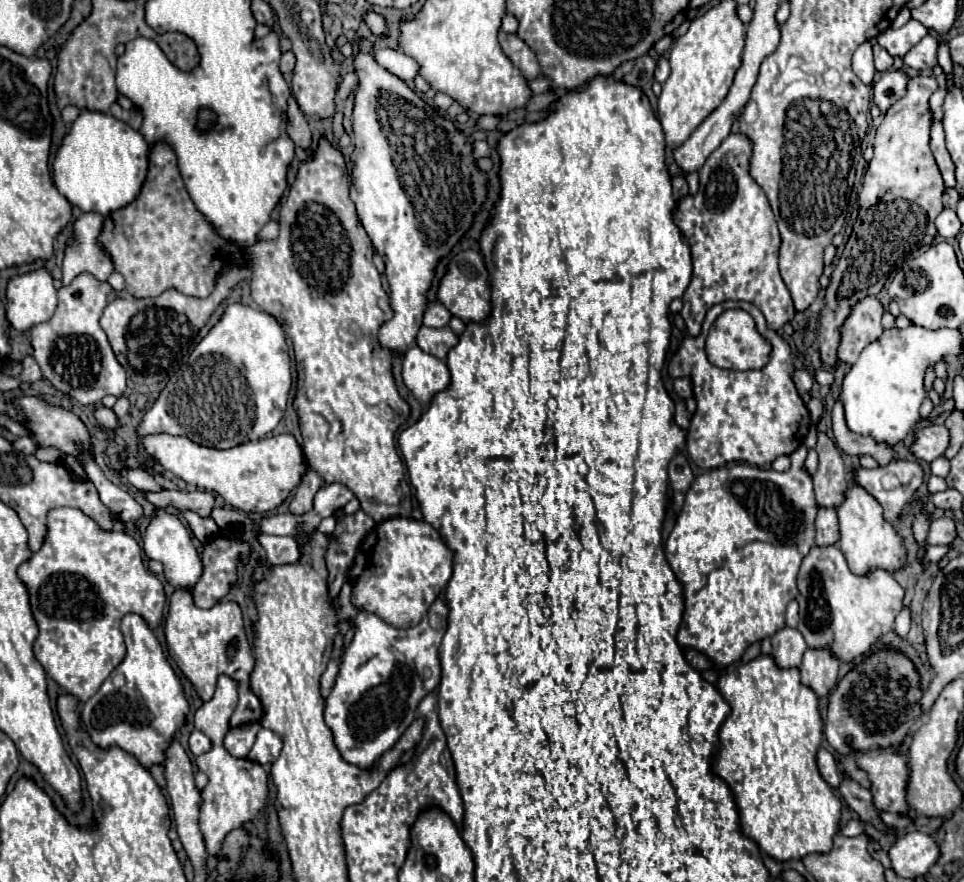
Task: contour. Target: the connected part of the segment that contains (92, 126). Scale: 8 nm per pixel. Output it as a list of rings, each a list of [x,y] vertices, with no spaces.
[[[81,109],[57,149],[53,161],[53,183],[57,191],[81,211],[109,215],[115,209],[129,205],[139,195],[147,175],[147,163],[149,145],[139,131],[109,113]]]

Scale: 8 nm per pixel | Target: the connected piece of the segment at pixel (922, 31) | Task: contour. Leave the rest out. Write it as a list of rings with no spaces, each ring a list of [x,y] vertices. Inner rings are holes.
[[[909,19],[901,29],[887,29],[883,33],[879,33],[877,43],[881,47],[885,47],[893,57],[899,55],[903,57],[915,43],[919,43],[925,35],[929,33],[929,29],[925,25],[921,25],[915,19]]]

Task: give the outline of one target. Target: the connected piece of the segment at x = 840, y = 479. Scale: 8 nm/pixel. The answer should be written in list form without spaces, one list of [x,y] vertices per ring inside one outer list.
[[[817,431],[815,451],[819,455],[819,469],[813,475],[817,505],[837,507],[839,501],[843,501],[843,491],[847,489],[849,483],[843,459],[835,443],[823,431]]]

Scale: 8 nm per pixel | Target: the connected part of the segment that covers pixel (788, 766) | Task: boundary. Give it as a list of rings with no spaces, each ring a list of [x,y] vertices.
[[[757,655],[749,663],[735,661],[719,669],[717,689],[731,705],[731,715],[719,729],[721,747],[715,759],[715,773],[723,777],[735,793],[743,833],[777,861],[803,859],[807,853],[827,853],[839,829],[841,801],[823,781],[815,763],[815,753],[823,737],[819,697],[815,691],[801,683],[799,669],[779,667],[771,655]]]

